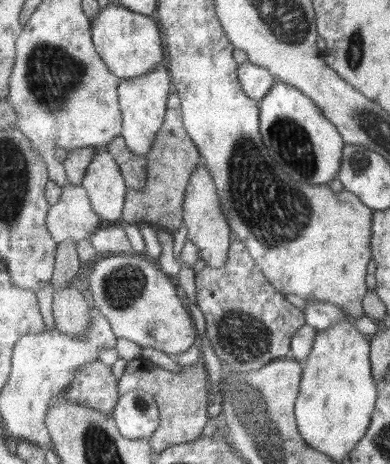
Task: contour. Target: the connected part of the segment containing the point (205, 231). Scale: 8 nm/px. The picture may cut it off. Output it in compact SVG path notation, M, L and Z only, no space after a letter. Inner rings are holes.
M198 165L190 177L189 188L186 189L185 222L188 228L187 240L198 248L200 260L206 262L205 266L222 268L229 258L231 230L217 194L216 183L205 165Z

